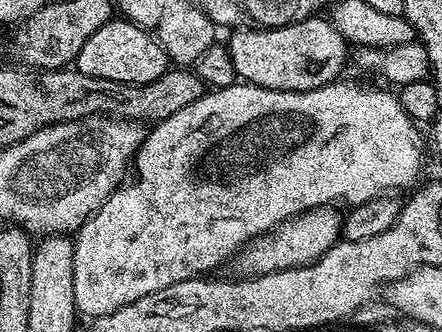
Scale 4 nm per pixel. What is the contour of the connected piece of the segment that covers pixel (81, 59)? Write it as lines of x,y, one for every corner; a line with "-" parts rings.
111,18
80,49
76,69
88,77
100,77
117,83
151,83
168,70
168,60
158,40
145,26
137,27
126,19

